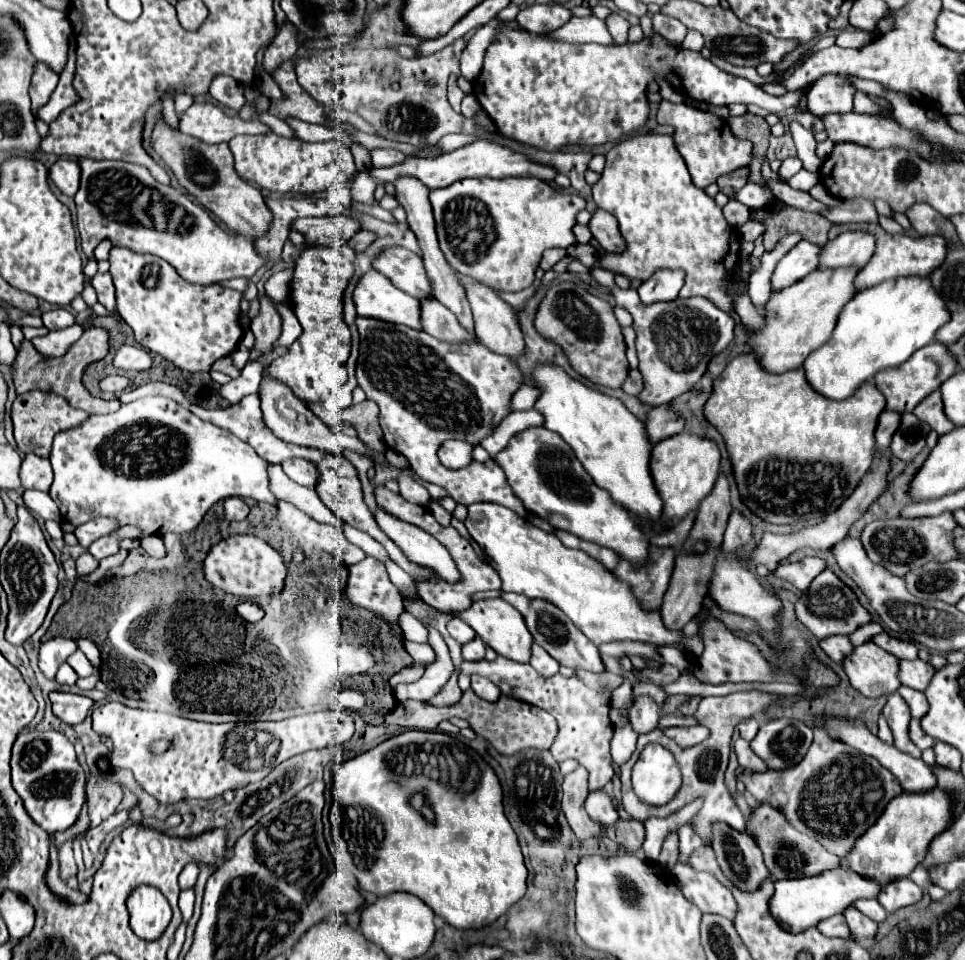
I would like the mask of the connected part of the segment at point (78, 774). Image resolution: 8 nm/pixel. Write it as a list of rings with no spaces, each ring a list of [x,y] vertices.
[[[22,731],[12,749],[12,787],[24,801],[24,809],[46,833],[62,833],[72,827],[86,801],[86,775],[76,759],[74,745],[58,731]]]

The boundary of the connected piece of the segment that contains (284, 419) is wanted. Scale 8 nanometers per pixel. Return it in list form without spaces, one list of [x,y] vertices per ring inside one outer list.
[[[264,369],[264,379],[260,383],[260,399],[262,399],[262,413],[264,413],[264,421],[266,425],[270,427],[270,431],[280,437],[282,441],[286,443],[292,443],[292,445],[302,445],[302,447],[312,447],[312,449],[320,449],[320,451],[326,451],[326,453],[334,453],[334,455],[342,455],[344,449],[348,451],[354,451],[358,455],[364,455],[368,457],[370,461],[374,461],[376,465],[384,465],[384,467],[390,467],[388,459],[384,453],[378,453],[378,451],[372,451],[368,449],[360,439],[356,437],[348,437],[348,435],[342,435],[342,433],[332,433],[304,403],[296,401],[296,397],[292,397],[290,389],[284,389],[284,385],[280,385],[280,381],[268,381],[268,369]]]

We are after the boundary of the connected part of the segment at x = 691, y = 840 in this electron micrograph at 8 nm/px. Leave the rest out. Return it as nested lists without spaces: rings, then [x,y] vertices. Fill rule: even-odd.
[[[682,825],[678,829],[678,839],[680,839],[680,863],[688,863],[690,855],[702,845],[700,837],[696,837],[696,833],[692,833],[692,829],[688,829],[688,825]]]

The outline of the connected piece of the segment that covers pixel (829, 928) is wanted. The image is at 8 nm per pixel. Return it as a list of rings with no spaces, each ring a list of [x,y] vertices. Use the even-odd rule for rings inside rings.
[[[834,915],[834,917],[828,917],[824,921],[820,921],[818,925],[818,931],[826,937],[850,937],[850,929],[846,927],[846,921],[844,921],[844,915]]]

